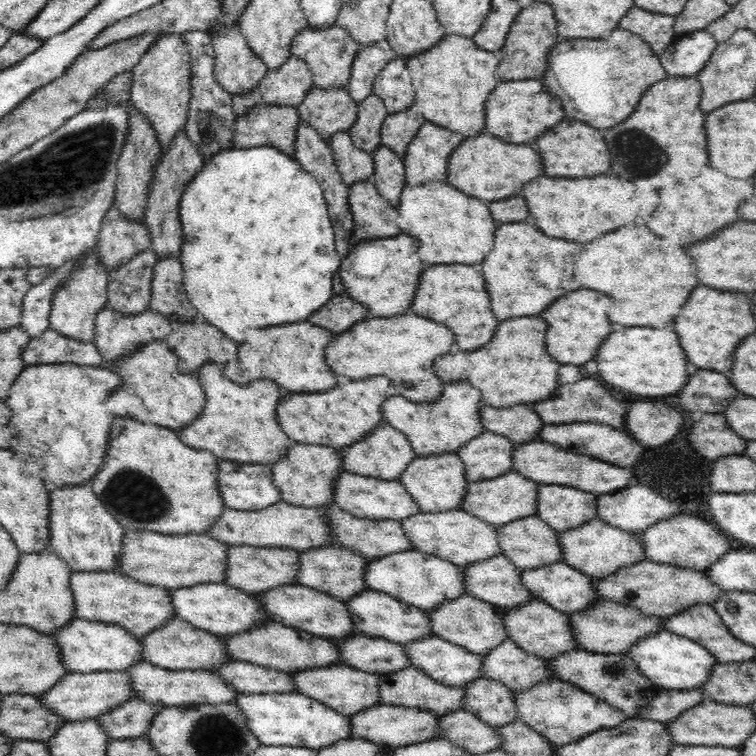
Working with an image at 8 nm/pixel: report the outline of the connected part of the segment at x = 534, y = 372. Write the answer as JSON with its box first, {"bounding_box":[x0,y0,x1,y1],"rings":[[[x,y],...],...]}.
{"bounding_box":[433,316,560,407],"rings":[[[539,316],[510,317],[499,321],[494,338],[473,351],[453,352],[436,357],[433,362],[433,369],[436,376],[443,383],[462,381],[468,383],[482,392],[482,404],[493,407],[509,407],[512,405],[531,405],[533,402],[548,398],[557,387],[558,369],[560,362],[554,360],[546,350],[547,322]]]}

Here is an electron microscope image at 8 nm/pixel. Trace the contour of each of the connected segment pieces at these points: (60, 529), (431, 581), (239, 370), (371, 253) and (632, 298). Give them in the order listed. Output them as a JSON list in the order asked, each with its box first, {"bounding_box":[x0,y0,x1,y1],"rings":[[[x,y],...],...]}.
[{"bounding_box":[49,483,126,572],"rings":[[[91,483],[51,487],[49,497],[50,552],[64,560],[72,571],[115,572],[126,528],[106,510],[107,505],[91,489]]]},{"bounding_box":[366,550,466,610],"rings":[[[402,550],[398,554],[388,554],[378,560],[370,559],[366,568],[366,587],[372,591],[382,591],[406,605],[428,610],[442,606],[448,600],[466,595],[466,579],[464,568],[455,566],[453,562],[434,557],[432,554],[416,550]]]},{"bounding_box":[222,320,342,393],"rings":[[[306,320],[284,323],[280,326],[246,327],[244,336],[246,342],[237,344],[238,360],[222,367],[223,373],[233,382],[246,384],[254,379],[268,379],[275,382],[283,392],[319,393],[334,388],[342,380],[326,362],[325,346],[330,343],[330,340],[334,340],[337,337],[330,330],[320,328]]]},{"bounding_box":[339,233,422,318],"rings":[[[400,233],[393,237],[384,237],[360,241],[352,246],[346,256],[341,257],[339,277],[344,285],[344,294],[352,300],[361,302],[369,312],[370,318],[389,317],[399,314],[409,314],[411,302],[418,286],[418,276],[422,272],[422,260],[418,258],[416,250],[419,247],[419,240],[406,233]]]},{"bounding_box":[573,222,700,329],"rings":[[[632,222],[582,244],[573,279],[580,286],[607,294],[613,300],[613,306],[605,311],[614,327],[672,329],[674,319],[681,313],[682,302],[686,302],[696,285],[700,285],[699,280],[682,246],[666,244],[646,228],[646,224],[638,226]]]}]

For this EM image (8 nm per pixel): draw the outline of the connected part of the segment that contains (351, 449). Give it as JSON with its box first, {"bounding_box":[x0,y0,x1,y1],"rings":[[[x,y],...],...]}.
{"bounding_box":[340,421,417,480],"rings":[[[387,421],[375,426],[366,436],[353,442],[350,446],[340,449],[344,468],[354,474],[379,478],[382,480],[396,480],[401,477],[402,471],[417,455],[411,449],[408,437],[396,430]]]}

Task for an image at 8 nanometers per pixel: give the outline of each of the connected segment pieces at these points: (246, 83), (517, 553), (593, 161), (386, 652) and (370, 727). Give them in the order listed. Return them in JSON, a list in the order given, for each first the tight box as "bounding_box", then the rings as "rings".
[{"bounding_box":[211,23,269,95],"rings":[[[238,23],[226,25],[219,31],[212,31],[211,43],[216,56],[216,62],[214,62],[215,78],[230,95],[248,94],[250,90],[260,86],[260,81],[262,81],[262,78],[266,78],[269,69],[254,53],[254,50],[250,48],[246,37],[241,33]]]},{"bounding_box":[497,515,564,571],"rings":[[[530,515],[524,518],[517,518],[509,523],[497,525],[498,547],[502,551],[502,557],[514,562],[514,567],[518,571],[534,570],[540,566],[550,566],[550,564],[560,564],[564,562],[558,532],[550,528],[541,518]]]},{"bounding_box":[527,119,611,178],"rings":[[[564,119],[558,122],[558,126],[546,130],[542,136],[528,141],[527,145],[533,148],[542,159],[544,175],[580,178],[610,174],[611,154],[606,143],[601,130],[586,123],[577,122],[576,119]]]},{"bounding_box":[332,632,411,676],"rings":[[[358,632],[341,639],[332,638],[332,641],[336,645],[337,657],[341,663],[353,666],[356,670],[378,676],[384,673],[398,673],[411,666],[402,643]]]},{"bounding_box":[349,703,439,748],"rings":[[[376,703],[366,707],[364,710],[359,710],[356,714],[349,715],[349,738],[363,738],[390,748],[434,740],[439,738],[438,717],[439,715],[419,708]]]}]

